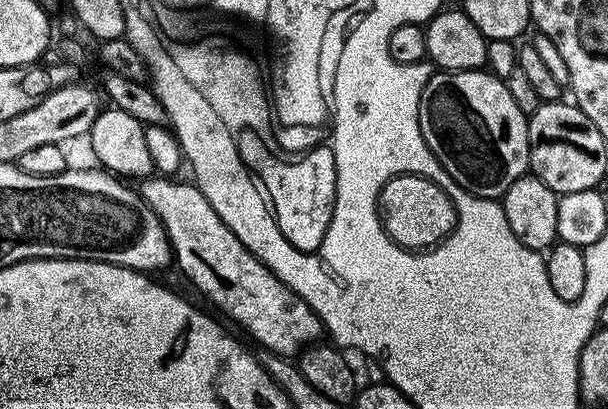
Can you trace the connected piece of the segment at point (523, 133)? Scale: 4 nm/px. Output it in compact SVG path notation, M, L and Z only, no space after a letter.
M475 69L474 71L458 71L457 73L447 71L433 72L432 77L426 83L426 87L420 96L420 102L418 103L418 123L420 124L422 139L426 143L426 147L436 156L441 167L448 172L450 179L454 179L454 183L458 183L466 192L474 194L475 197L503 198L504 192L510 188L515 181L529 172L528 117L520 110L518 103L514 103L514 99L510 99L510 91L508 90L507 84L491 71Z

